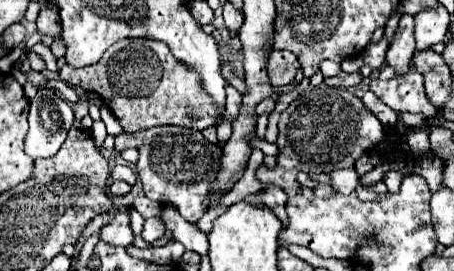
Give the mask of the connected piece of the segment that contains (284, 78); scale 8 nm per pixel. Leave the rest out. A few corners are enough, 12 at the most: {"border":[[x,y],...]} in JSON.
{"border":[[273,51],[267,75],[275,87],[295,77],[299,61],[291,51]]}

